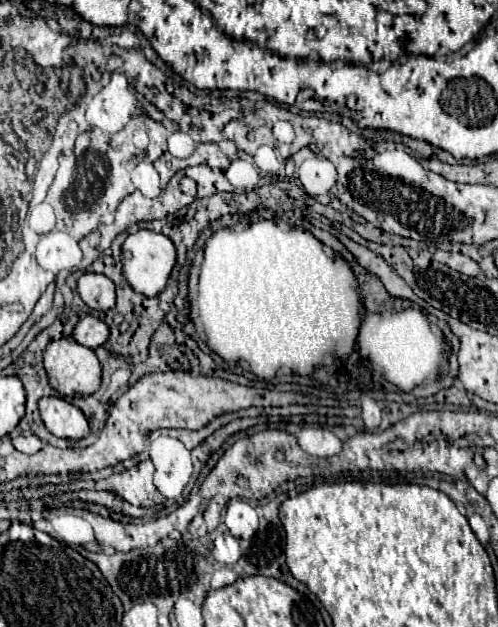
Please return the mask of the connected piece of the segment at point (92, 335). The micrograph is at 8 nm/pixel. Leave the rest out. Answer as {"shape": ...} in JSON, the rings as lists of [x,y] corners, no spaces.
{"shape":[[[85,315],[79,319],[79,325],[75,325],[73,329],[73,339],[79,345],[85,345],[89,349],[97,349],[99,345],[103,345],[109,337],[109,329],[103,321],[95,319],[93,315]]]}

